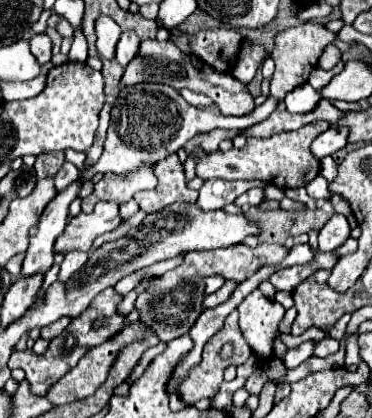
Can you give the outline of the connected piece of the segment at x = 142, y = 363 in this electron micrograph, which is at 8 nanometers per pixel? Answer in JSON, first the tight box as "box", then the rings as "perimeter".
{"box":[125,342,166,385],"perimeter":[[[159,342],[154,347],[149,347],[149,349],[143,353],[143,357],[139,359],[139,363],[135,365],[135,369],[131,371],[131,375],[127,377],[127,381],[125,381],[125,383],[129,383],[129,385],[131,385],[133,381],[137,381],[137,377],[139,377],[139,375],[143,375],[143,371],[145,371],[145,369],[147,369],[147,365],[151,363],[151,359],[153,359],[155,355],[159,355],[161,351],[164,351],[165,347],[166,343],[163,342]]]}

